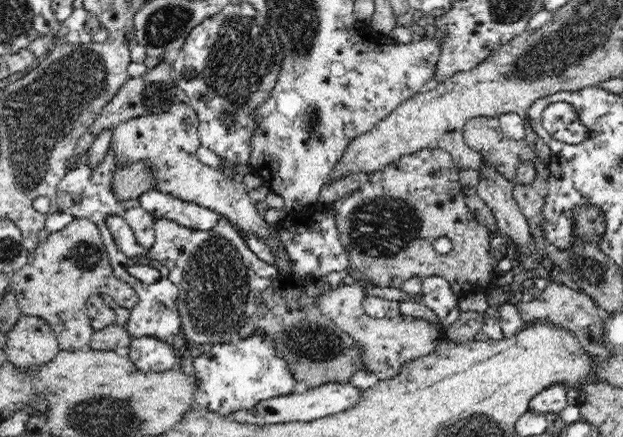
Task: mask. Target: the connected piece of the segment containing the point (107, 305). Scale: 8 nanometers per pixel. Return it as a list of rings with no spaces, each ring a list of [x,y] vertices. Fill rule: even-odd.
[[[93,294],[88,299],[87,315],[95,328],[104,328],[110,324],[126,325],[130,310],[120,307],[107,294]]]

